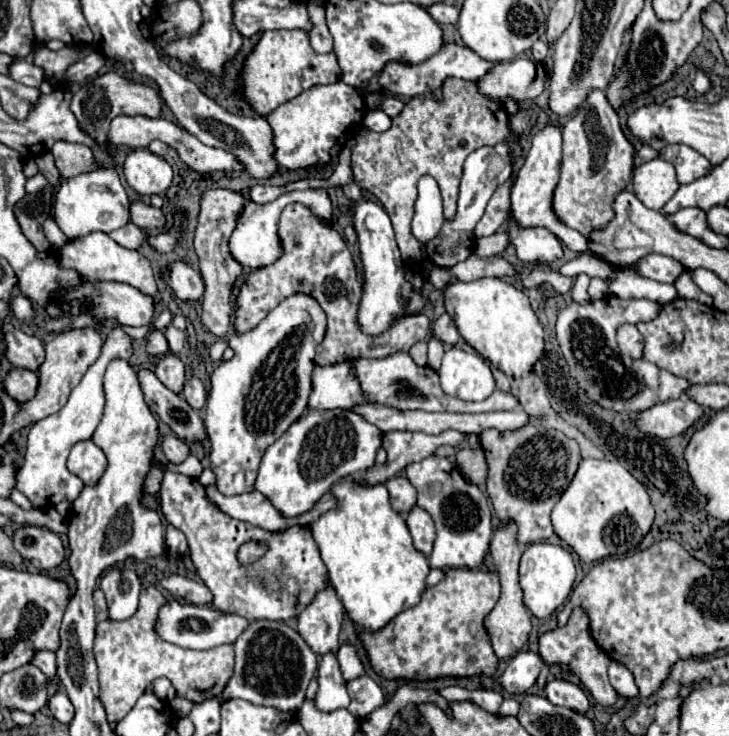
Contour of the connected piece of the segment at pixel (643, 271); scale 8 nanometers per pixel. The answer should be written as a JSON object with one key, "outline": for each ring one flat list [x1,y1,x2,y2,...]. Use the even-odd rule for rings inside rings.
{"outline":[[646,255,632,267,638,275,644,275,646,279,654,279,660,283,674,283,676,277,684,271,684,265,680,261,666,255]]}

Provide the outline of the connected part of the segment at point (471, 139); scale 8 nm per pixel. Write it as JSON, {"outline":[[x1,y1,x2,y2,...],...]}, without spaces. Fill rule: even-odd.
{"outline":[[448,77,442,85,442,101,432,97,412,97,404,111,392,119,392,127,384,133,360,129,356,147,352,149,352,175,360,189,370,191,380,199,392,219,396,241,403,262,418,263,427,257,422,245,410,233,410,219,417,199,418,179,430,175,436,179,442,193,446,185,458,185,464,159,482,145,508,143,512,149,512,163,522,157,518,137,508,127,508,113,502,103,484,99,472,81]]}

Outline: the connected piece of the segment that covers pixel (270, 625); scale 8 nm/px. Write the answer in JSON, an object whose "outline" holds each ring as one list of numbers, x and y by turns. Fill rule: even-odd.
{"outline":[[252,621,248,631,240,635,234,643,236,667,234,675,222,691,222,701,226,699,246,699,254,705,270,705,282,711,298,711,304,703,306,687,316,673,318,655,306,645,306,641,284,621]]}

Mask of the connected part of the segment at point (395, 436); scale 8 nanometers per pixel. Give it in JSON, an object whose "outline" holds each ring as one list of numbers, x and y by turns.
{"outline":[[390,431,384,433,382,445,388,453,386,465,374,465,366,471,366,483,384,483,386,479,400,473,408,463,426,459,434,455,434,451,442,445,462,447,466,441,466,435,460,431,444,431,440,435,428,435,428,433,410,433,410,431]]}

